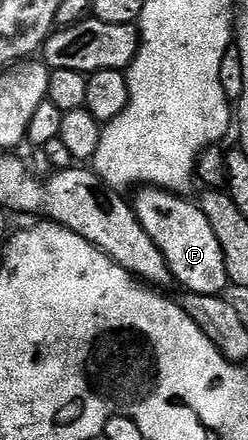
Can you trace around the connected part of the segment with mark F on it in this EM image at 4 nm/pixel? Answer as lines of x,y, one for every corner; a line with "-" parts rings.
141,187
136,193
137,198
131,201
133,210
147,235
163,253
163,259
167,259
174,282
181,284
182,290
199,295
224,294
229,280
223,263
223,247
219,247
219,239
215,239
215,231
211,231
211,223
207,223
200,204
193,202
192,205
188,196
171,193
168,189

